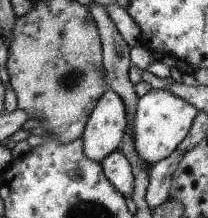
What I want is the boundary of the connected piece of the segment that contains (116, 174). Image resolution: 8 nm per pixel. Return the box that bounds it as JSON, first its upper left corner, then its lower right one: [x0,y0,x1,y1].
[100,149,135,198]

